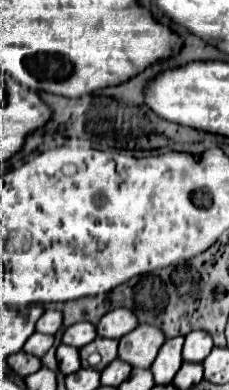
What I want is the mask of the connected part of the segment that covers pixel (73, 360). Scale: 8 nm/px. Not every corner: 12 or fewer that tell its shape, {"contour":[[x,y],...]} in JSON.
{"contour":[[60,344],[56,358],[64,374],[80,370],[80,350]]}

